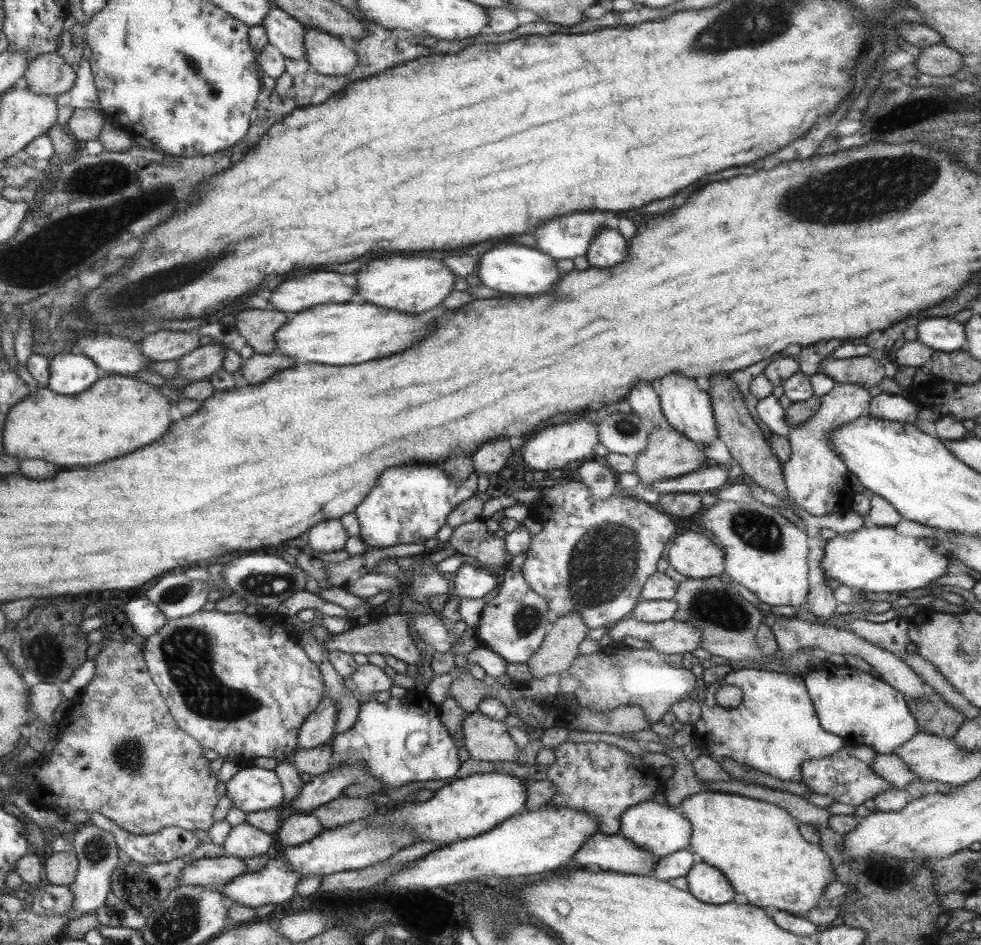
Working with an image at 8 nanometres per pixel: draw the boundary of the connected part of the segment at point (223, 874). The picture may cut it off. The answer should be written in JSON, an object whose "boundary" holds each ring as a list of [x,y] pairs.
{"boundary":[[[232,856],[199,858],[184,866],[178,879],[179,886],[193,884],[220,891],[237,876],[247,873],[245,863]]]}

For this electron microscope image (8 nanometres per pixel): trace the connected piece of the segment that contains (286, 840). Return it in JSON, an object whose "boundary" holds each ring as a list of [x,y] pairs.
{"boundary":[[[310,813],[285,814],[278,828],[279,842],[285,847],[303,844],[322,831],[321,824]]]}

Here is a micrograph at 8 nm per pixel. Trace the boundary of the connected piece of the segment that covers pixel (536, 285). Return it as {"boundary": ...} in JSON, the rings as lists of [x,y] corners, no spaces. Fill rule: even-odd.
{"boundary":[[[510,240],[503,242],[501,246],[494,244],[478,256],[475,275],[479,277],[481,284],[506,295],[535,296],[535,294],[545,294],[562,276],[557,270],[555,260],[547,253],[538,251],[533,246],[515,245]]]}

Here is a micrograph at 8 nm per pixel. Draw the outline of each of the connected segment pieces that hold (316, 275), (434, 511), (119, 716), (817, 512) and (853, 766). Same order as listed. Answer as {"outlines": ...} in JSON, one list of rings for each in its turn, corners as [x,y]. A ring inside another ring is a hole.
{"outlines":[[[[313,272],[283,280],[283,284],[274,290],[267,300],[269,307],[286,315],[316,305],[347,303],[355,297],[355,288],[345,285],[335,272]]],[[[402,464],[387,468],[375,481],[375,487],[355,508],[361,541],[367,548],[385,548],[399,544],[420,544],[435,538],[446,517],[459,502],[475,495],[477,476],[471,473],[465,481],[453,481],[440,465]]],[[[121,640],[103,641],[101,650],[95,658],[95,676],[83,688],[81,702],[75,704],[73,712],[71,714],[67,712],[67,718],[61,722],[61,728],[59,728],[59,731],[61,731],[61,740],[56,742],[51,754],[46,756],[41,762],[36,763],[36,765],[27,767],[22,766],[17,758],[11,759],[7,762],[7,766],[5,766],[5,774],[14,774],[18,778],[16,789],[25,790],[30,795],[31,801],[35,804],[43,806],[48,804],[51,808],[63,808],[66,812],[72,812],[73,810],[84,810],[87,813],[99,812],[109,818],[109,820],[111,819],[119,826],[127,829],[127,832],[131,834],[148,835],[171,826],[188,831],[209,830],[213,824],[211,812],[213,812],[213,806],[217,804],[217,792],[215,792],[217,780],[211,774],[211,770],[207,768],[209,760],[203,756],[203,750],[201,750],[198,741],[190,734],[183,732],[170,716],[167,705],[163,701],[163,697],[159,694],[157,686],[155,686],[154,682],[151,682],[151,678],[147,674],[147,668],[145,668],[146,662],[143,662],[143,659],[141,658],[141,650],[137,646],[133,646],[131,642]]],[[[835,383],[833,389],[828,393],[825,394],[823,397],[820,398],[820,402],[817,408],[817,411],[808,419],[801,423],[797,428],[791,428],[788,433],[788,443],[790,444],[790,458],[788,462],[782,463],[782,473],[784,474],[783,481],[785,481],[785,488],[787,490],[787,498],[791,502],[795,503],[799,506],[799,509],[802,514],[811,515],[811,516],[825,516],[831,513],[845,513],[845,512],[837,512],[837,510],[849,510],[851,508],[851,498],[853,498],[854,491],[853,489],[849,488],[849,482],[847,482],[847,470],[845,470],[846,464],[838,457],[838,454],[831,449],[831,444],[828,442],[830,435],[840,427],[843,427],[843,424],[851,423],[860,417],[868,417],[870,412],[870,397],[868,394],[867,389],[862,388],[857,384],[849,384],[849,383]]],[[[847,746],[839,748],[839,751],[834,752],[832,756],[827,758],[819,758],[817,760],[807,760],[803,762],[801,769],[801,780],[810,792],[815,794],[826,794],[833,799],[833,802],[841,804],[850,804],[855,807],[858,804],[863,804],[867,798],[873,798],[885,790],[894,788],[889,782],[883,780],[879,775],[871,771],[871,767],[861,760],[857,760],[847,752]]]]}

